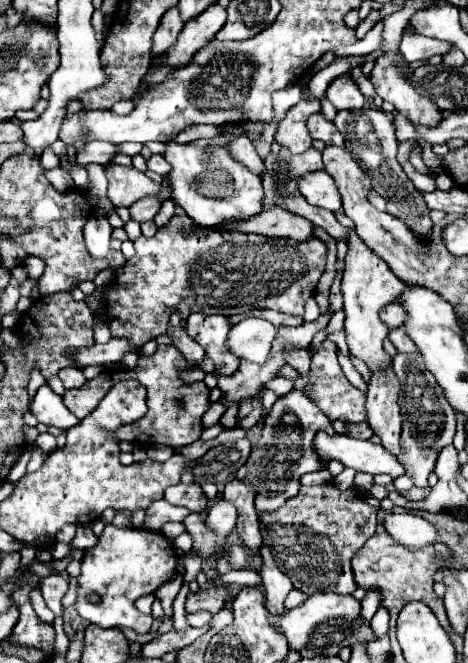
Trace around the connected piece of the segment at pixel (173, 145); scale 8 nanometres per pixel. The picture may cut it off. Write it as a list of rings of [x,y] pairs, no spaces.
[[[174,140],[164,144],[166,160],[172,164],[172,172],[166,176],[172,186],[172,200],[182,206],[196,224],[218,228],[228,222],[236,224],[248,220],[264,210],[264,188],[260,178],[238,164],[222,146],[214,146],[214,156],[206,156],[206,148],[194,144],[178,144]]]

